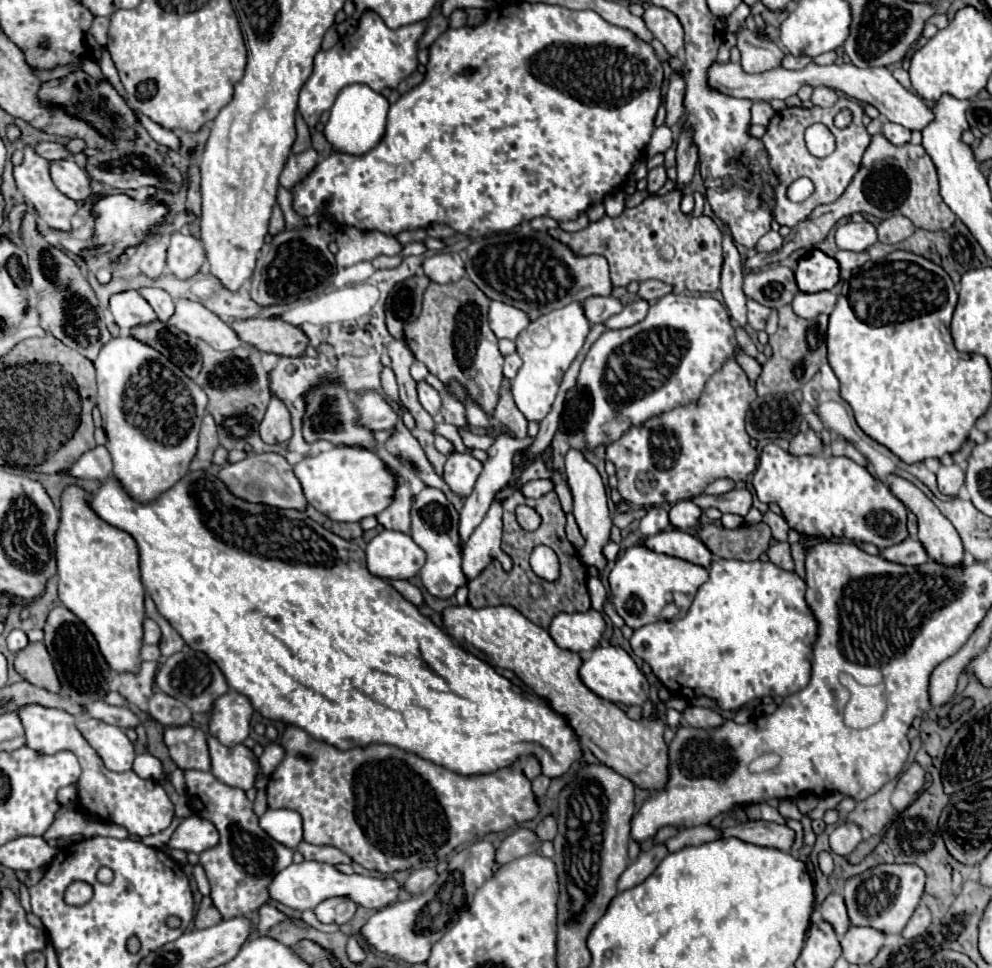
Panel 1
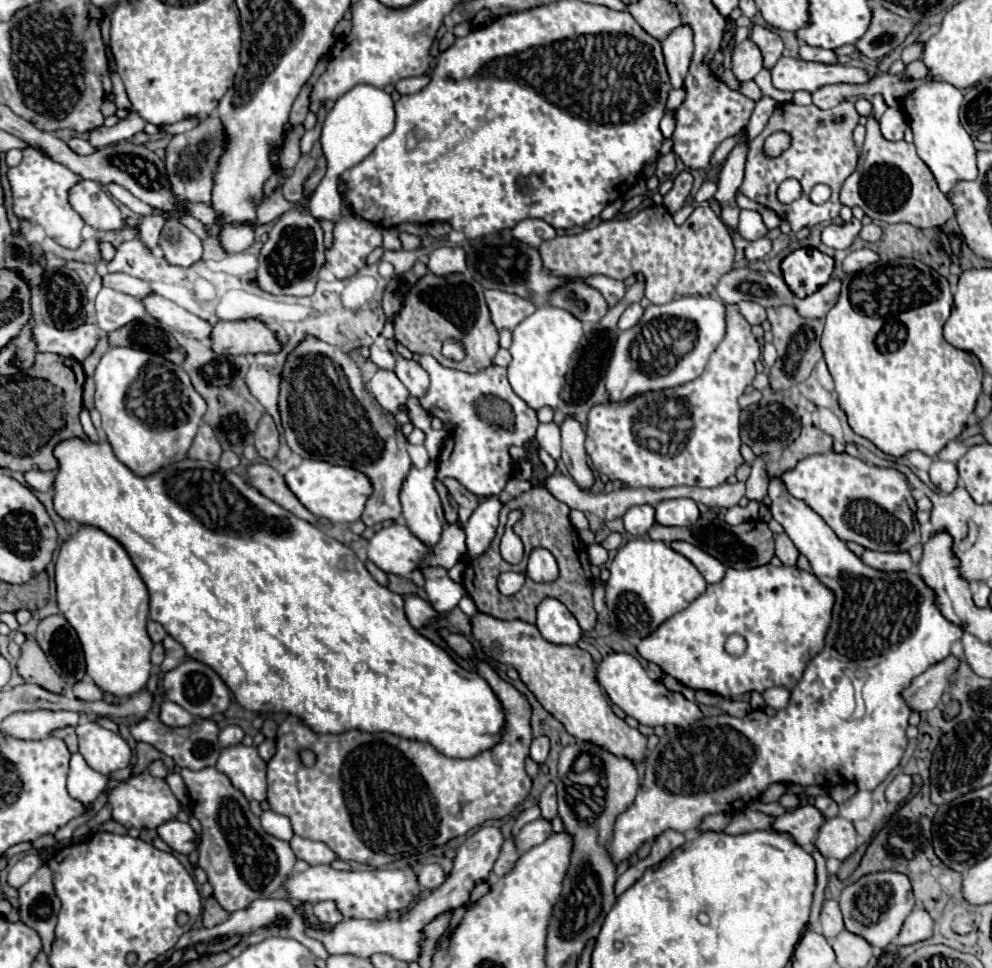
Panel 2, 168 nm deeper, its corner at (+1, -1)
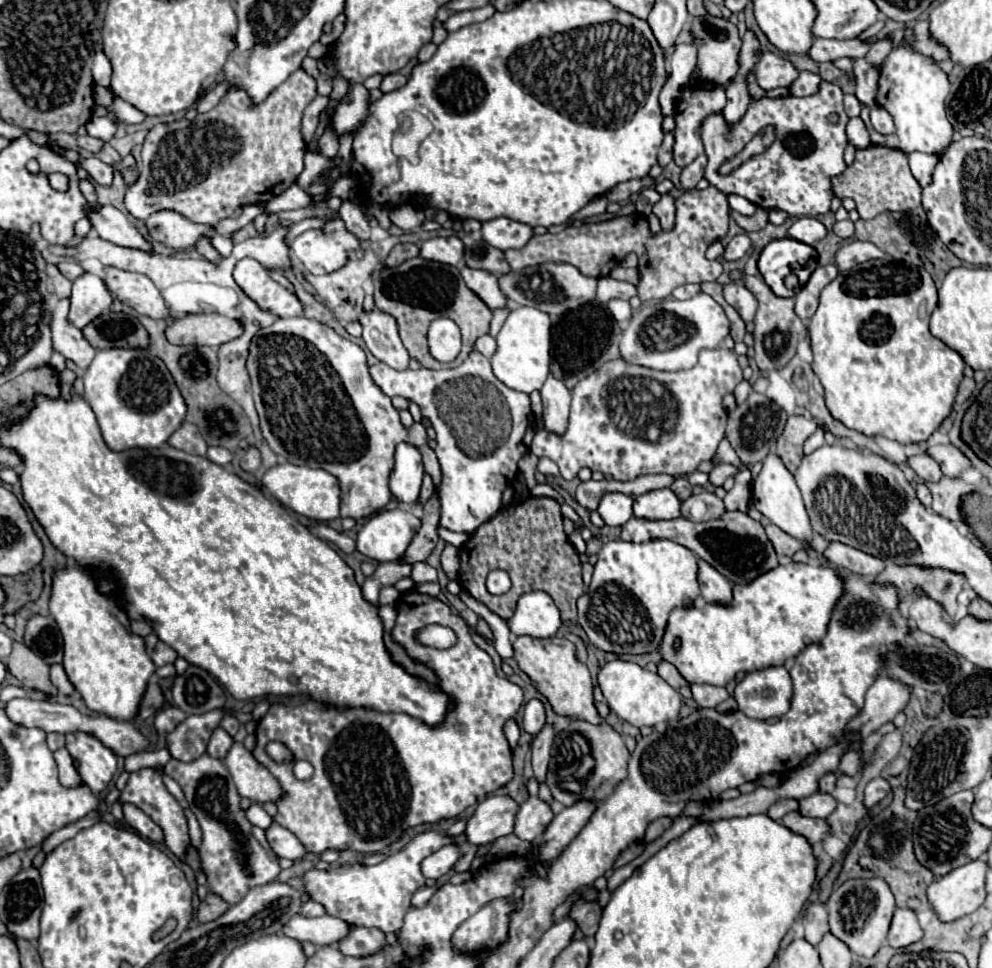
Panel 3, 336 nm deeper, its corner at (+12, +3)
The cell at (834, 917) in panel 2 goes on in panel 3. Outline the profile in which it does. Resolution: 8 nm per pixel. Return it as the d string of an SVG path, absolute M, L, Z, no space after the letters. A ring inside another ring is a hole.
M812 903L808 905L808 909L804 911L804 939L810 943L810 945L818 945L820 939L830 931L828 929L828 911L822 903Z

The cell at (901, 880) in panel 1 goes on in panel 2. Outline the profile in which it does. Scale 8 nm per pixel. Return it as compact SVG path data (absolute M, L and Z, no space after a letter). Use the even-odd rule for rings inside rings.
M881 871L881 873L863 875L859 881L847 885L841 891L839 905L841 905L845 929L855 935L861 935L873 947L883 949L899 935L905 917L911 913L915 905L915 897L913 897L911 881L905 873Z

